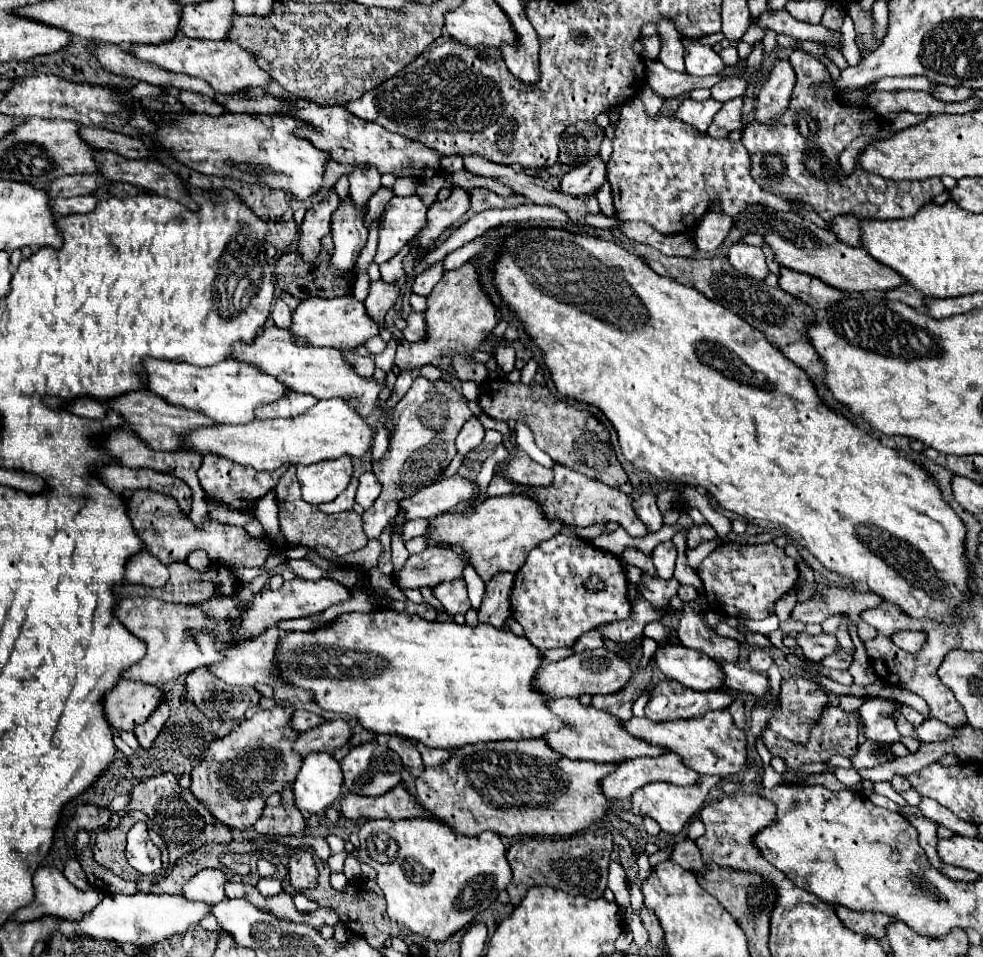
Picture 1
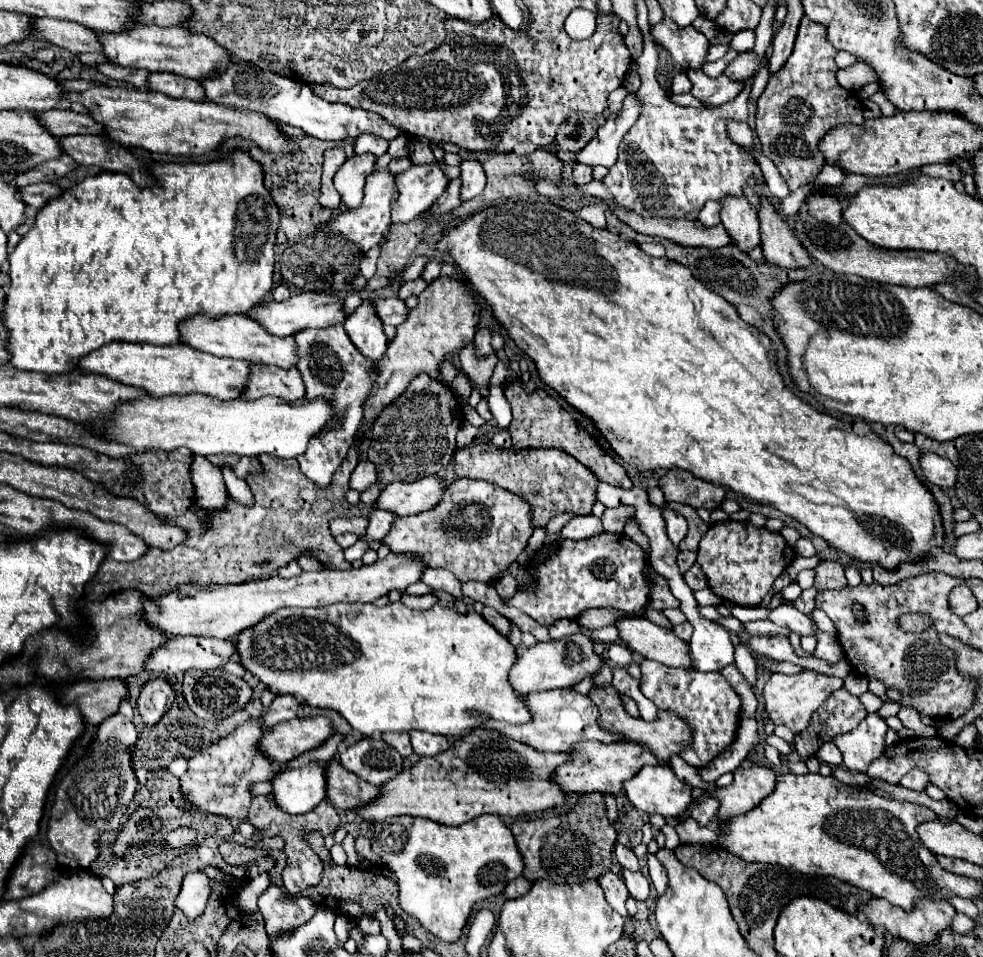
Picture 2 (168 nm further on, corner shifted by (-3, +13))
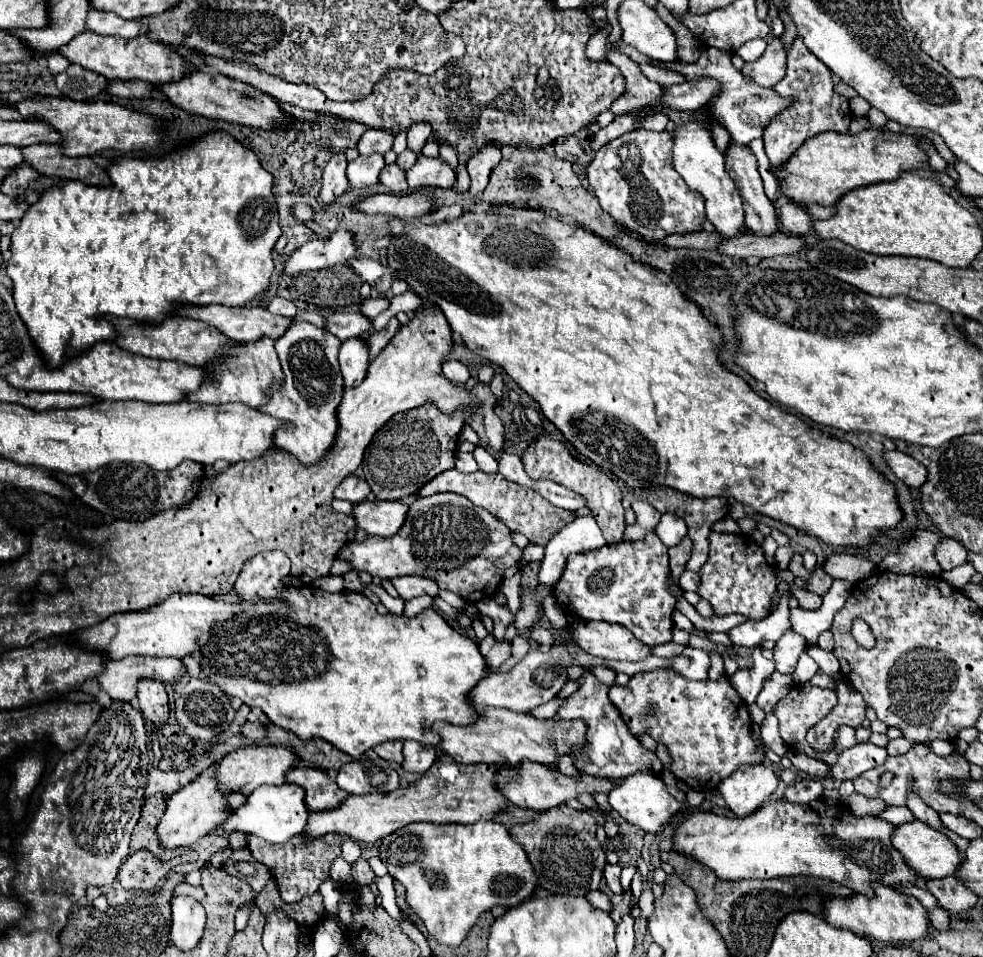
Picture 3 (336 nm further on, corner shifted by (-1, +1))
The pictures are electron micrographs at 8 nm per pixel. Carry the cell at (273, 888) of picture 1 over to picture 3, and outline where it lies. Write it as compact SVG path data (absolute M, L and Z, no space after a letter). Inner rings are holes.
M254 900L242 904L236 912L236 930L244 930L246 924L248 924L248 918L250 918L250 912L252 912L252 906L254 906Z

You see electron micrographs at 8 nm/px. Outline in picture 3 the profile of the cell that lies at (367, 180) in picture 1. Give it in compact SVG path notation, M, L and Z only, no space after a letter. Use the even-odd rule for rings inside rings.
M368 130L362 134L362 138L358 140L356 148L362 156L370 156L370 154L386 154L390 148L392 148L392 140L394 136L386 134L386 132L374 132L374 130Z

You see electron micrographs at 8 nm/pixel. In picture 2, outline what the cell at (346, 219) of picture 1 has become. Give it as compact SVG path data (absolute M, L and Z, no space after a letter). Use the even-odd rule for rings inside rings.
M352 156L348 158L334 176L334 186L348 208L358 208L364 196L364 184L368 174L374 170L376 156Z

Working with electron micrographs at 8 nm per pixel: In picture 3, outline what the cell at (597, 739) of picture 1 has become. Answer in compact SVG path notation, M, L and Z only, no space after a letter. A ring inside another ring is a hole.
M482 708L478 722L456 726L450 722L434 722L434 732L442 736L440 748L450 754L458 764L510 764L520 766L524 760L530 762L542 762L542 764L554 764L560 756L570 756L574 750L582 750L586 746L586 722L584 720L540 720L532 716L530 712L512 712L506 708Z

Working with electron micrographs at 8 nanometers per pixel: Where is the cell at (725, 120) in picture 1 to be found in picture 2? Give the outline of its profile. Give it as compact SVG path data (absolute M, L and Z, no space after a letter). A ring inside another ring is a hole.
M672 94L670 96L674 104L680 104L680 106L694 106L694 108L704 108L700 104L700 100L696 100L692 94Z

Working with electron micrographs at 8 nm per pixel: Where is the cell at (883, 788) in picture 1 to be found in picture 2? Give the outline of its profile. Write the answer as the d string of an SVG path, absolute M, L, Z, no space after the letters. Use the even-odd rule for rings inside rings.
M868 714L852 732L836 736L834 744L842 752L844 768L852 772L866 772L868 764L882 754L886 748L886 722L878 714Z

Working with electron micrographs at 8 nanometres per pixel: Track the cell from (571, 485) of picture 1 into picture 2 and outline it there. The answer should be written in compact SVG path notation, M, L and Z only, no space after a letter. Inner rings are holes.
M476 444L456 450L454 472L458 476L492 482L524 498L532 508L534 528L544 528L550 518L564 512L590 514L592 504L596 502L596 484L598 484L596 476L586 466L582 466L576 458L556 448L502 450L490 444Z

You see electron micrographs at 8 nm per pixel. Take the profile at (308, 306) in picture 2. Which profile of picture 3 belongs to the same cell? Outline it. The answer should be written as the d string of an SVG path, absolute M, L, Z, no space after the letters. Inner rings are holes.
M210 304L206 308L178 308L176 314L202 320L236 342L258 342L262 338L278 340L282 332L294 324L294 318L270 314L262 306L246 306L238 310Z

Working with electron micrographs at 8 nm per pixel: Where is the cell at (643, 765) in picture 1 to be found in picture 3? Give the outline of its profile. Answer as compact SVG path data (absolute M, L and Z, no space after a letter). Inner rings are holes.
M526 762L520 764L512 770L500 770L498 776L498 788L500 792L518 808L532 808L532 810L550 810L554 806L564 804L566 800L578 798L582 792L596 794L596 792L610 792L616 786L614 780L608 778L598 778L590 774L580 774L580 778L574 776L564 776L558 768L540 764L540 762Z

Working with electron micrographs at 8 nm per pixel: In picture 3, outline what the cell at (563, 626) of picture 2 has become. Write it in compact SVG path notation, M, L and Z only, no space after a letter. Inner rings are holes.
M534 626L530 630L530 640L536 642L536 644L548 644L548 646L554 646L554 636L550 630L546 628L540 628L540 626Z

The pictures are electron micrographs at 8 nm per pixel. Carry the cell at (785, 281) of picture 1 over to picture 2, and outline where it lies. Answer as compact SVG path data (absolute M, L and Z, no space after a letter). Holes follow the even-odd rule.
M760 196L758 220L762 252L768 262L782 268L810 266L810 256L806 256L804 246L800 244L800 240L796 240L796 234L792 232L790 224L782 220L768 196Z

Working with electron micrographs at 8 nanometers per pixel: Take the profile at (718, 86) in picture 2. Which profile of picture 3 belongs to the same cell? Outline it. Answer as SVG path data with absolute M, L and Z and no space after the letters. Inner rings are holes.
M704 48L702 56L696 64L682 64L682 62L672 62L672 64L664 64L668 70L680 72L686 76L686 80L690 78L714 78L720 84L720 92L706 104L708 112L712 112L718 122L730 132L732 142L736 146L744 146L754 138L762 136L764 126L770 122L770 118L774 114L778 114L782 108L786 108L786 104L790 104L790 100L780 98L772 88L762 88L758 84L750 84L740 70L736 70L730 62L732 54L718 50L718 48Z

